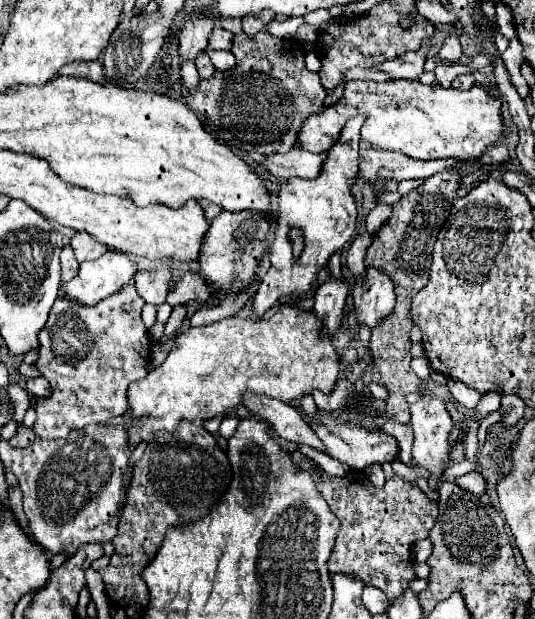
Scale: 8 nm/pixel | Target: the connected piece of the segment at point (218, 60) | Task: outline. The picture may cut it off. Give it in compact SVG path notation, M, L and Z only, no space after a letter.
M207 51L217 71L229 71L235 67L235 55L231 51Z

